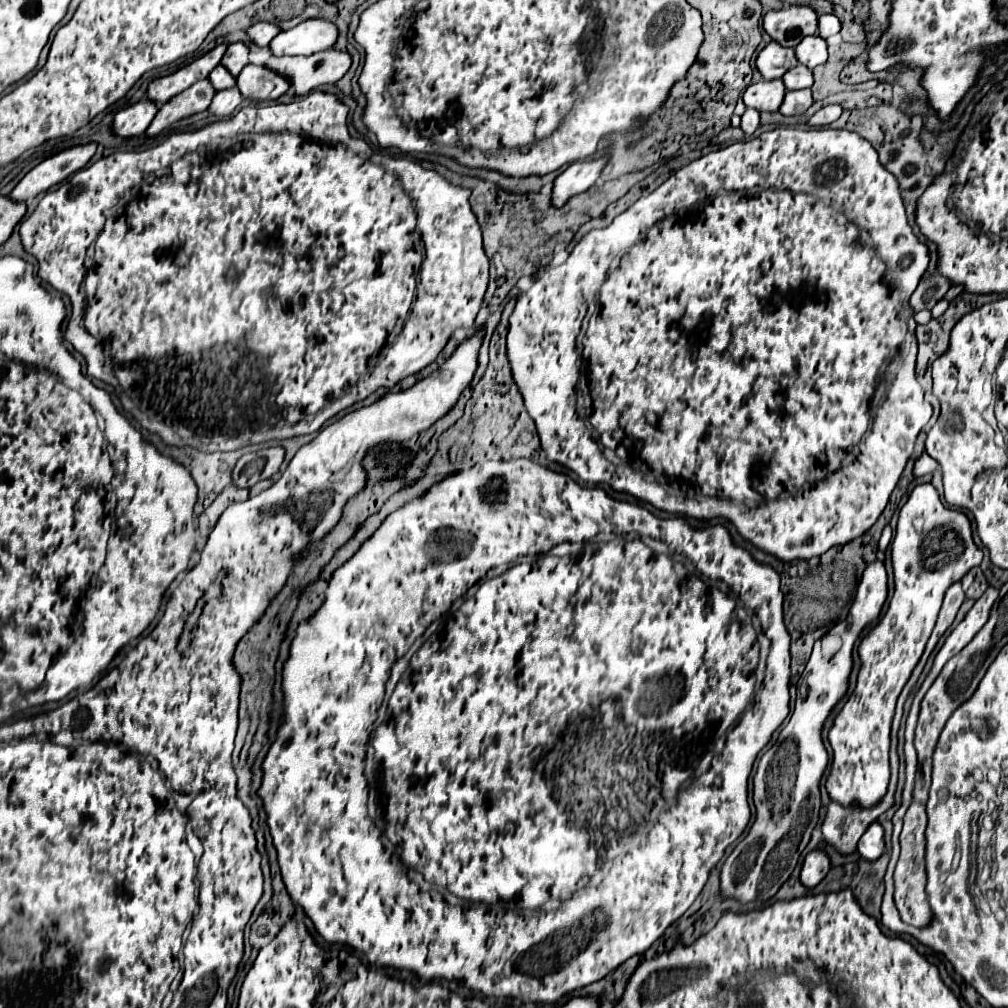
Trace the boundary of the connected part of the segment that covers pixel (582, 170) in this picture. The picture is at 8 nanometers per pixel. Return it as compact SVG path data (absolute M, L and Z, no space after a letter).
M605 154L603 158L595 158L595 160L573 162L553 182L553 206L561 206L571 196L577 196L577 194L585 192L587 188L591 188L597 182L597 178L601 176L607 162L609 162L609 154Z

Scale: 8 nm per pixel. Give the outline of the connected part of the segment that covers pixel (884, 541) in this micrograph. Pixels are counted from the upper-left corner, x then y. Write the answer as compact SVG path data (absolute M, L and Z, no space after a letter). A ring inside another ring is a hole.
M890 525L885 526L878 542L878 551L879 551L878 559L880 561L885 560L885 551L892 541L892 535L893 532Z

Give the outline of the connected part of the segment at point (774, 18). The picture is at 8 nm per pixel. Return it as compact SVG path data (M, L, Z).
M809 6L771 10L763 18L763 28L781 46L795 48L805 36L817 32L817 14Z

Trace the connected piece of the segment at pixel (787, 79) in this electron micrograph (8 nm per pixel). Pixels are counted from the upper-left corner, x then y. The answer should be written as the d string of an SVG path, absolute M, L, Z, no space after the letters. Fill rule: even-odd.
M797 64L797 66L791 68L789 72L785 72L783 84L785 84L787 90L803 90L803 88L811 88L811 84L813 84L813 74L811 74L811 70L805 68L803 64Z

